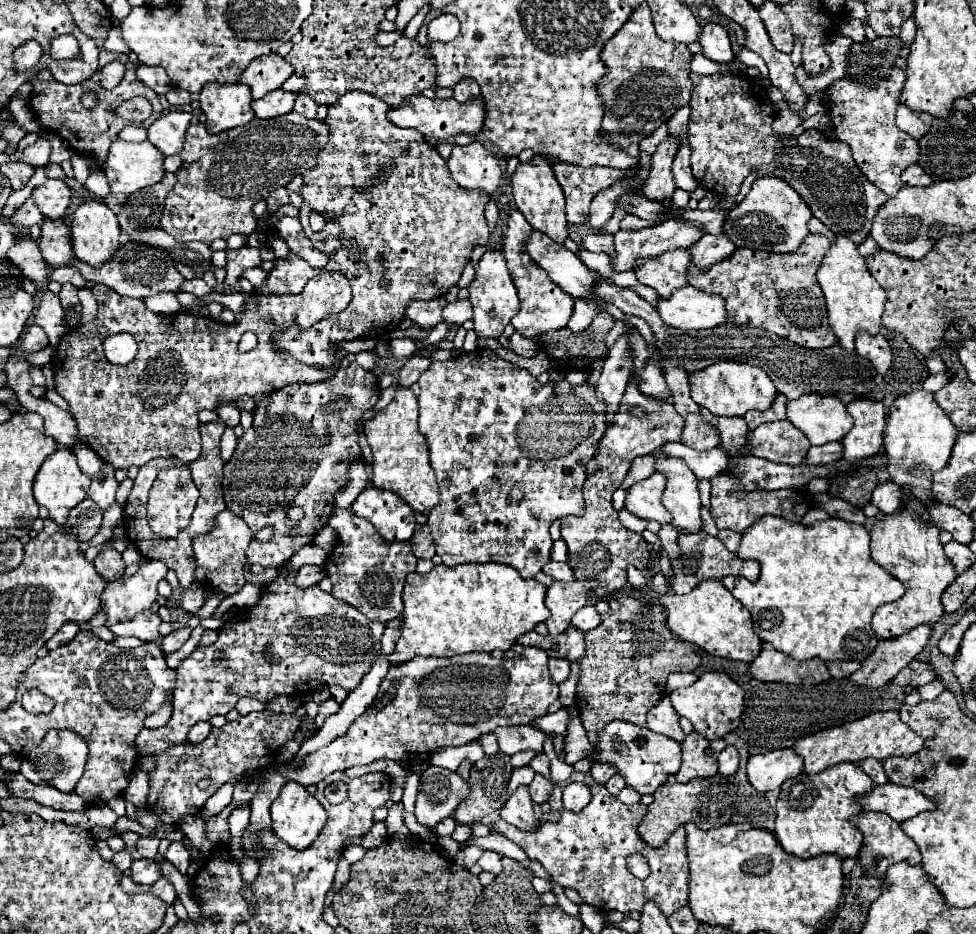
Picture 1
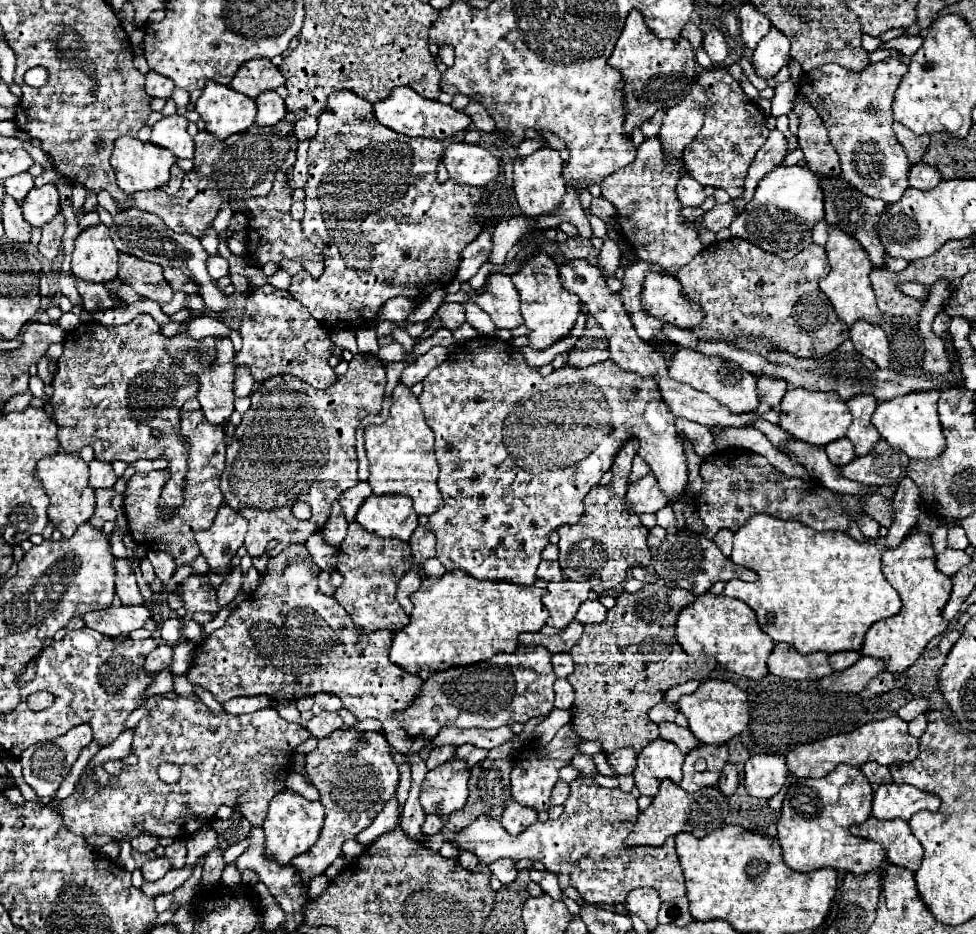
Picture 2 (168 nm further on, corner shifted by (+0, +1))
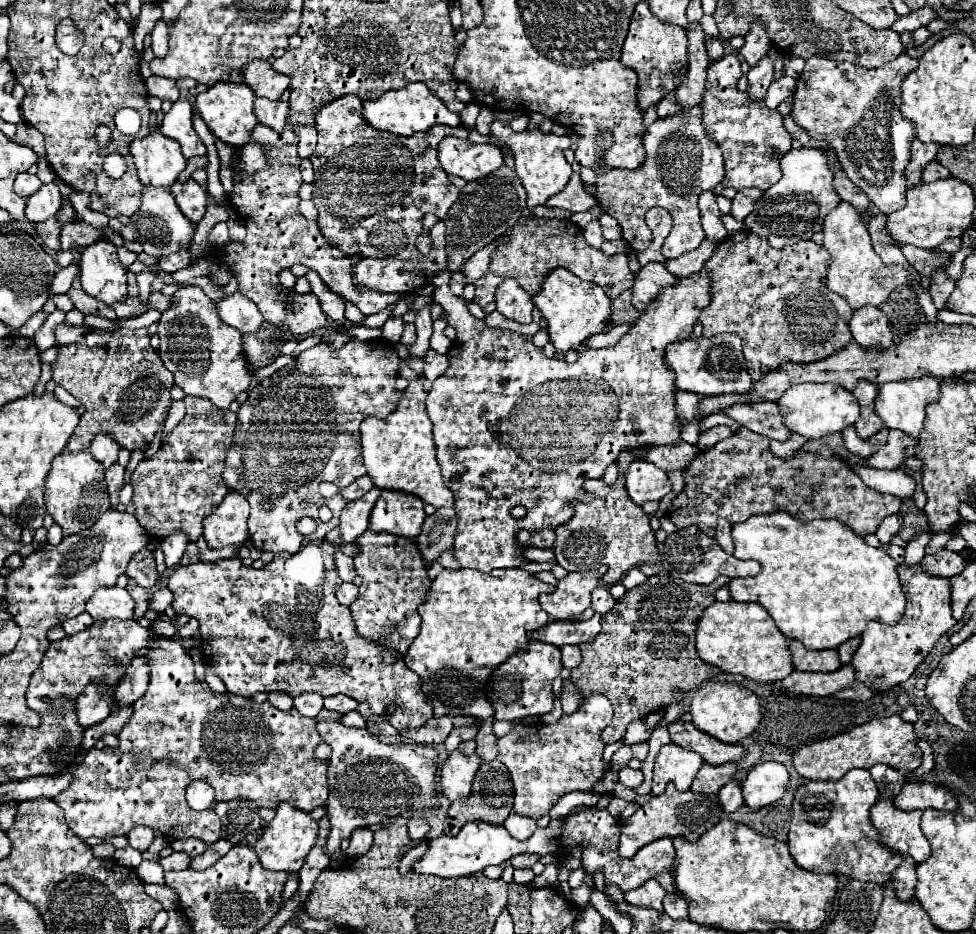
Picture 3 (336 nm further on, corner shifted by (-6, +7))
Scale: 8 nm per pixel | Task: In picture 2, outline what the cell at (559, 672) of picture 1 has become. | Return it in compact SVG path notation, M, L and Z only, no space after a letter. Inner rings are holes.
M563 652L563 654L553 654L553 668L557 678L567 678L573 672L575 664L573 664L573 658Z

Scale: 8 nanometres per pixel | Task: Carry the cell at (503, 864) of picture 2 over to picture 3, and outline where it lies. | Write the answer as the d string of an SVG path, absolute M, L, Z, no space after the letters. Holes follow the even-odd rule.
M519 854L519 856L513 856L509 862L513 868L531 868L537 860L539 860L537 854Z

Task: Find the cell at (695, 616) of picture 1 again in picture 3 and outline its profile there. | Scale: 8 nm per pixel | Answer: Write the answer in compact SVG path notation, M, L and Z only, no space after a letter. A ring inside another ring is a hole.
M713 602L703 610L697 622L697 654L703 662L719 666L731 674L743 674L757 682L783 680L793 672L787 638L777 630L773 618L761 604L745 602Z

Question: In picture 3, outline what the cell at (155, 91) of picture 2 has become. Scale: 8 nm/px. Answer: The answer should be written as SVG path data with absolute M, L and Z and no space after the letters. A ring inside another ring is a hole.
M149 76L145 80L147 90L151 96L157 96L161 100L177 100L179 98L179 88L177 82L171 78L161 78L161 76Z

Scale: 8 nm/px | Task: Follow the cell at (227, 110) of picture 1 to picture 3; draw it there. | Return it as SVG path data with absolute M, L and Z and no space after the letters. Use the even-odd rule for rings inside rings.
M217 82L207 92L197 96L195 106L197 106L201 118L205 120L205 124L209 126L209 130L219 140L223 140L231 146L243 146L245 142L249 142L251 132L257 124L257 118L253 114L253 102L255 102L255 94L249 86L233 84L233 82Z

